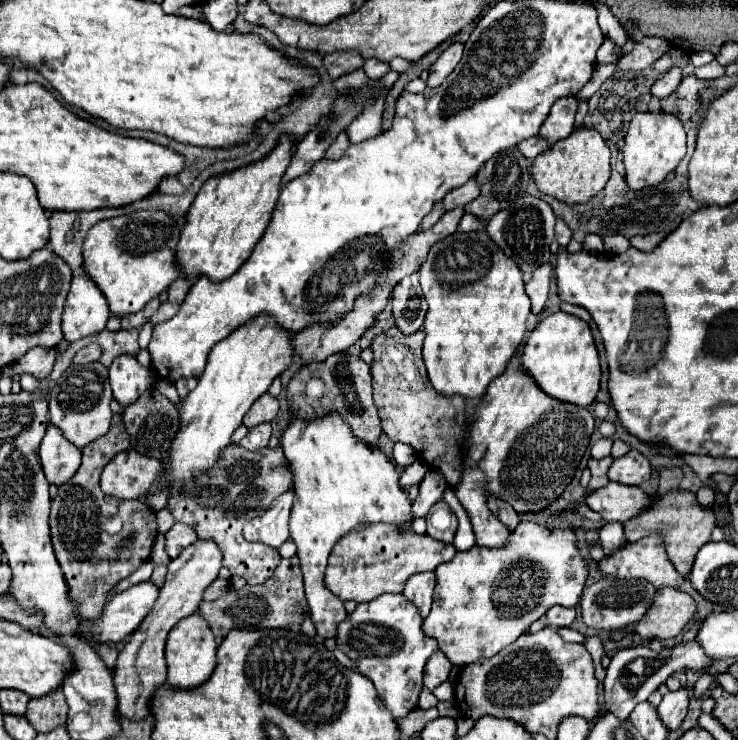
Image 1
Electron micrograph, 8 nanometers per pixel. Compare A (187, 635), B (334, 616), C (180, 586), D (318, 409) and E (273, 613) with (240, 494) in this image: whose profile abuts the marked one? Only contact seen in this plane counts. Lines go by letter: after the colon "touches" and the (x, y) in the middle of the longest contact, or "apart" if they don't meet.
A: apart
B: touches (288, 463)
C: touches (217, 546)
D: apart
E: touches (268, 578)

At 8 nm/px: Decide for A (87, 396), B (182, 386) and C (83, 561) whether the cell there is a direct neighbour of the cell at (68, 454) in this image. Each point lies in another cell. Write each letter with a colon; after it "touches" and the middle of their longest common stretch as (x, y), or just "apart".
A: touches (64, 435)
B: apart
C: touches (75, 471)

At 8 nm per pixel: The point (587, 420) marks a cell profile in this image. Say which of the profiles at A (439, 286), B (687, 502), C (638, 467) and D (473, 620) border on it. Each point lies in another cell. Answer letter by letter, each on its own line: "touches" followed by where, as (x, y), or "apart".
A: touches (500, 374)
B: apart
C: apart
D: touches (495, 547)

